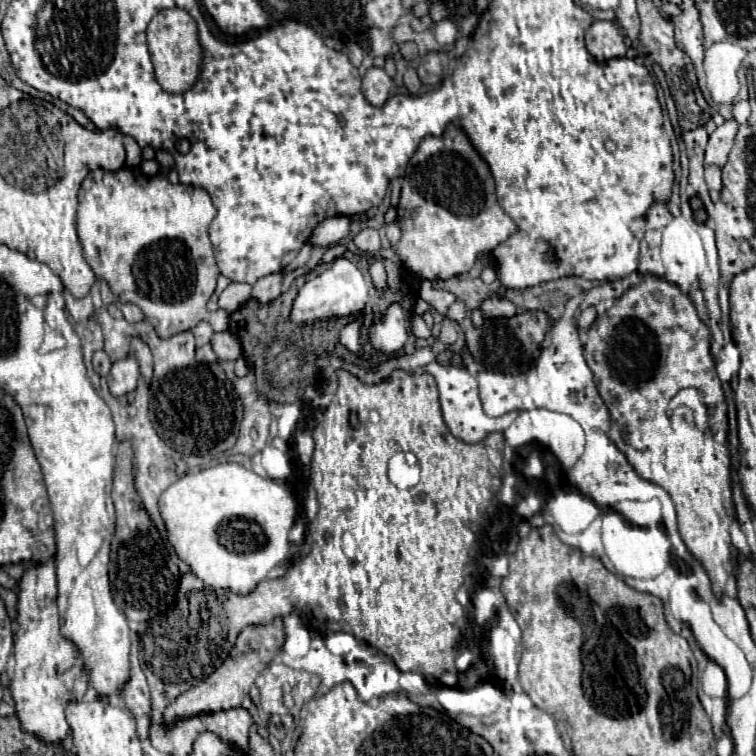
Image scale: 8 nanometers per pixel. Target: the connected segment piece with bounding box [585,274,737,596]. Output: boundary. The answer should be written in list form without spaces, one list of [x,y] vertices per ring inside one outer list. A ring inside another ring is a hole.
[[[645,274],[637,286],[631,286],[615,304],[605,312],[609,322],[595,322],[587,332],[585,342],[585,360],[595,376],[597,390],[611,414],[611,430],[609,438],[615,446],[627,456],[635,472],[665,488],[675,502],[677,508],[677,522],[679,534],[693,552],[697,560],[709,572],[713,582],[713,592],[721,596],[727,576],[735,568],[735,546],[731,544],[729,524],[735,514],[733,500],[731,500],[731,480],[729,480],[729,448],[727,448],[727,412],[725,412],[725,398],[721,390],[721,382],[715,372],[715,360],[711,354],[711,330],[699,318],[691,298],[655,274]],[[683,388],[697,388],[703,392],[703,402],[711,408],[709,430],[701,432],[693,422],[693,412],[685,406],[677,408],[671,416],[667,414],[669,400]]]

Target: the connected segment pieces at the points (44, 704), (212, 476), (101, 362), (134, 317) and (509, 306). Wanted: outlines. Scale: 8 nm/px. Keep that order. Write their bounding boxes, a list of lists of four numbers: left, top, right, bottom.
[[11,560,87,744],[159,462,297,594],[93,350,113,376],[121,304,145,322],[481,294,517,318]]

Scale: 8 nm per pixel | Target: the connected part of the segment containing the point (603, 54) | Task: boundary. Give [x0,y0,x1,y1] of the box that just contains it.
[585,20,627,60]

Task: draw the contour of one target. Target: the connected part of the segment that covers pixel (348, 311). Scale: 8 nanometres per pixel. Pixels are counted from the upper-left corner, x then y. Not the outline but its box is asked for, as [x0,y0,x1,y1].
[291,258,368,324]

